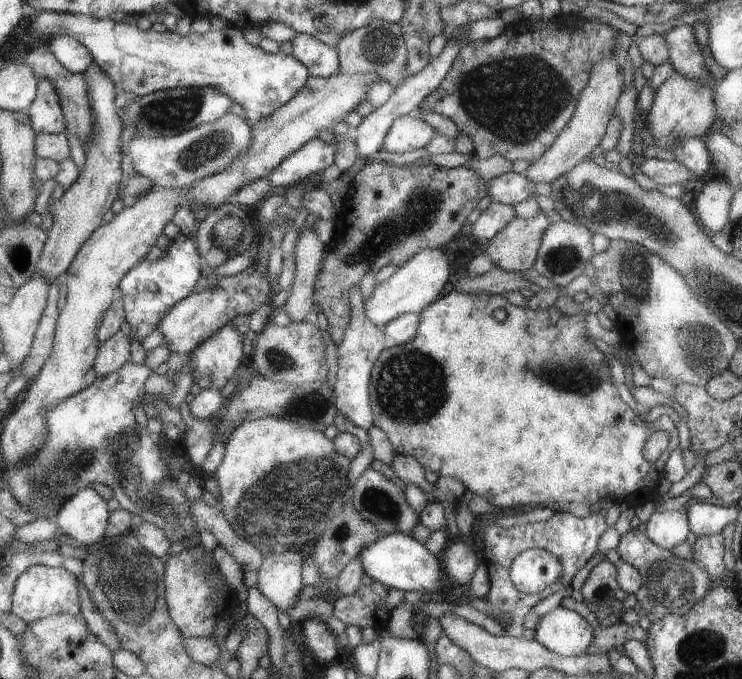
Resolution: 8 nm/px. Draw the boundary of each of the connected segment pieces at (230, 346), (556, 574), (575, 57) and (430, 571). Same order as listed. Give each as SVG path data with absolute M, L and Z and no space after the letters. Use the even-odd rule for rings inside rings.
M229 323L194 351L194 383L201 389L222 390L242 366L243 335Z
M529 549L511 565L511 580L524 594L545 592L562 576L562 562L541 549Z
M577 12L569 15L562 14L550 21L538 20L538 22L532 22L532 20L521 18L508 25L504 32L497 38L492 38L491 40L474 40L474 42L466 44L458 52L458 56L456 56L453 63L450 64L450 72L445 82L440 84L433 94L424 98L424 102L419 106L418 110L424 108L424 110L431 110L432 112L447 116L456 124L459 133L467 135L472 139L472 142L474 142L473 154L479 158L486 159L494 156L502 156L512 163L518 159L534 162L534 160L539 160L540 156L543 156L544 152L547 152L548 148L552 147L552 144L555 144L558 137L566 130L567 125L571 123L578 96L590 82L592 68L600 60L604 60L604 58L608 58L610 54L614 53L617 46L616 33L617 30L612 28L612 26L584 19Z
M394 532L384 536L374 544L368 544L362 548L362 552L357 556L362 562L364 572L374 578L375 581L389 589L407 591L423 591L423 600L432 601L432 592L442 592L446 590L446 580L440 578L440 562L434 554L430 554L420 542L411 535Z

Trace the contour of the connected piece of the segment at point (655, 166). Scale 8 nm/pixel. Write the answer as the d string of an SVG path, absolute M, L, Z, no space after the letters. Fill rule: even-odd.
M647 158L644 164L640 166L640 170L660 185L686 184L694 178L692 172L676 160L667 162L656 158Z

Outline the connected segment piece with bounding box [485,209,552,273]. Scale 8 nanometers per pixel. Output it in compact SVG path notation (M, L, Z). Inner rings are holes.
M541 209L532 220L516 216L488 242L485 253L499 269L523 273L534 266L542 236L550 224L552 222Z

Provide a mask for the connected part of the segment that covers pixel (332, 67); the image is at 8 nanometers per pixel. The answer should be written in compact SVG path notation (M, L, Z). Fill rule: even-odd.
M298 33L292 40L292 55L298 57L308 69L311 76L333 76L340 68L337 48L327 46L305 33Z

